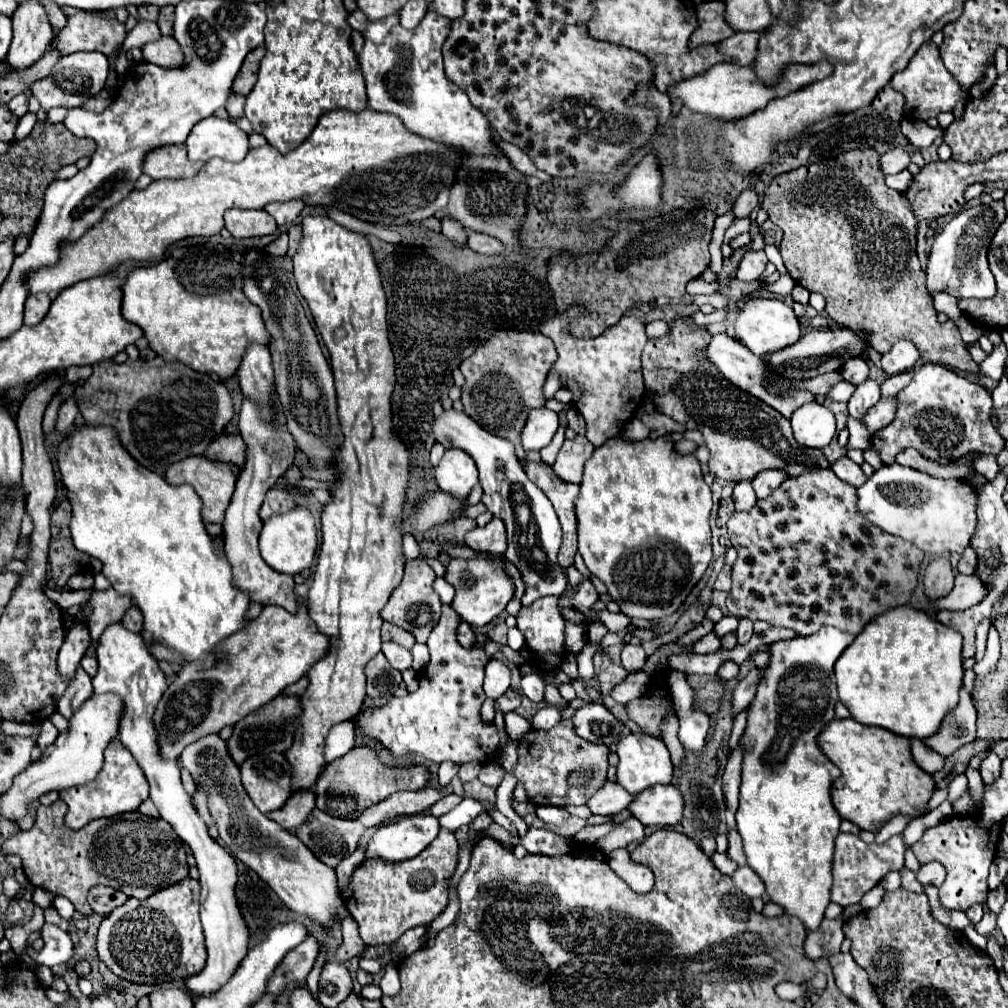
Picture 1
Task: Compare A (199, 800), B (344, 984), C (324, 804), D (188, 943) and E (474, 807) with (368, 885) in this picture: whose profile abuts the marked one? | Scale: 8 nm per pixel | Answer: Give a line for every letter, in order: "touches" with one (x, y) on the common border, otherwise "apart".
A: apart
B: apart
C: apart
D: apart
E: touches (447, 830)

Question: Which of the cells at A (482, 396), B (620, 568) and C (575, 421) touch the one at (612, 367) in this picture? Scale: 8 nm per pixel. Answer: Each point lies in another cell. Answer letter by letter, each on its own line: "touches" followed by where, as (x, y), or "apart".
A: touches (554, 347)
B: touches (607, 441)
C: touches (583, 418)

